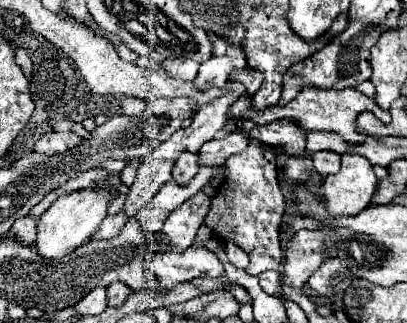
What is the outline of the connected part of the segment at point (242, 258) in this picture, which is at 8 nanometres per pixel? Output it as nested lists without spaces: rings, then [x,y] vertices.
[[[228,242],[226,244],[226,256],[230,260],[230,264],[238,266],[238,268],[248,268],[248,258],[246,258],[246,252],[242,248],[238,248],[234,242]]]

